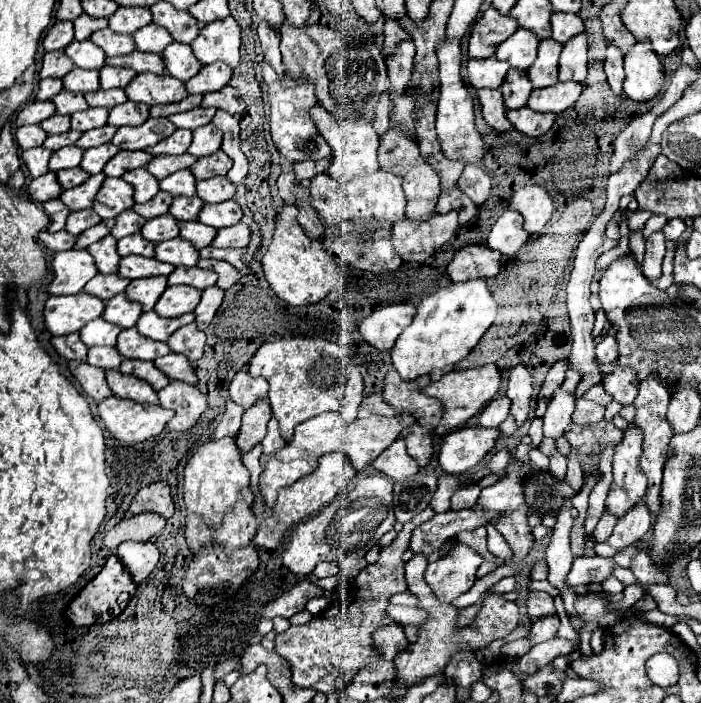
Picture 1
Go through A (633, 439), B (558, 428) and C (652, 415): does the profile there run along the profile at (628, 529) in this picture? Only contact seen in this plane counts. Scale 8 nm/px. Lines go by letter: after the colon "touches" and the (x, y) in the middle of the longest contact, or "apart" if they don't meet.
A: touches (631, 508)
B: apart
C: touches (647, 509)

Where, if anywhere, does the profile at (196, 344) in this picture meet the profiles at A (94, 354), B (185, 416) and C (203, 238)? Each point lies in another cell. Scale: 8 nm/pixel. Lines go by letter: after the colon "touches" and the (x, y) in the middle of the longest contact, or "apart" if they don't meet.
A: apart
B: apart
C: apart

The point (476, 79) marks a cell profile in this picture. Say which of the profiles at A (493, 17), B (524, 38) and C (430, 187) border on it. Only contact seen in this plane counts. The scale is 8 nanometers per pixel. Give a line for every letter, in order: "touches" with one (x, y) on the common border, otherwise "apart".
A: touches (482, 58)
B: touches (503, 60)
C: apart

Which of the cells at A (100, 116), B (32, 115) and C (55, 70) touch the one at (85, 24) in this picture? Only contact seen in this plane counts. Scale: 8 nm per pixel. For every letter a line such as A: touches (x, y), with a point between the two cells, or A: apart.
A: apart
B: apart
C: apart

